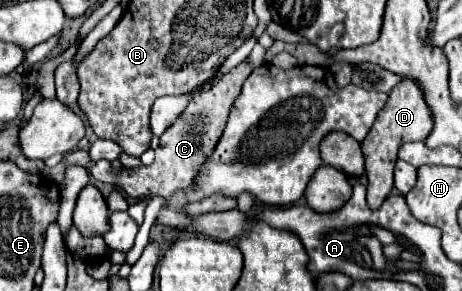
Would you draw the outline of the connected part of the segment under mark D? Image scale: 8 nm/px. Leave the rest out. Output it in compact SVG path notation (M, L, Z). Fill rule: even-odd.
M402 78L400 84L390 92L390 98L386 106L378 112L378 118L368 132L368 136L362 142L362 152L366 160L366 178L368 178L368 204L370 208L378 208L378 204L384 202L384 198L390 194L394 182L392 182L392 172L396 164L396 154L398 148L404 142L414 142L414 140L426 140L428 134L434 128L434 118L432 110L424 98L424 92L420 84L412 78Z

